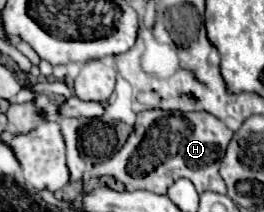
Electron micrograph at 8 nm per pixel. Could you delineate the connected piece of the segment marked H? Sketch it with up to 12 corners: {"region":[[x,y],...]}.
{"region":[[147,110],[89,176],[125,190],[197,192],[219,176],[233,132],[207,112]]}

